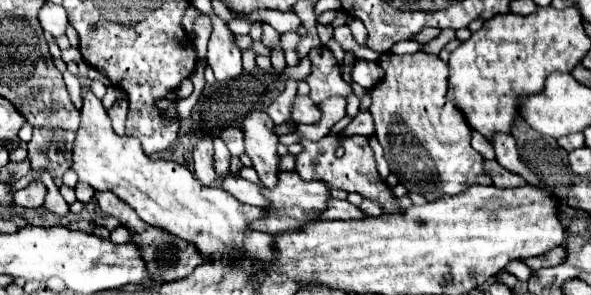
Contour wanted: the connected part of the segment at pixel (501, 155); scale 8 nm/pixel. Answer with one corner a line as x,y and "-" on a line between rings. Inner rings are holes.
502,132
492,134
490,146
494,148
496,160
498,160
504,168
508,168
508,170
520,174
520,176
522,176
528,184
532,184
532,186
546,188
546,186
542,186
542,184
538,182
538,178
534,178
534,174
530,174
530,168
518,158
518,150
516,150
516,144
514,144
512,134
502,134

